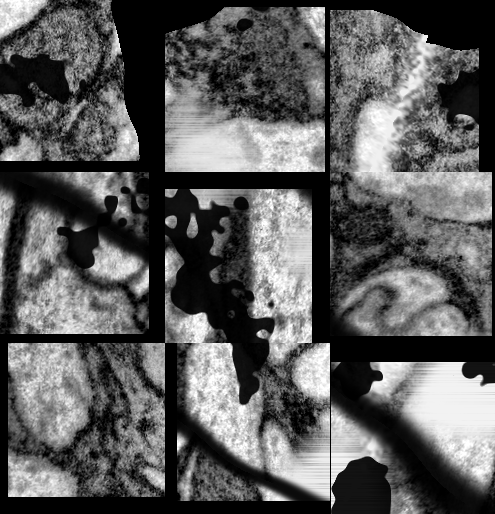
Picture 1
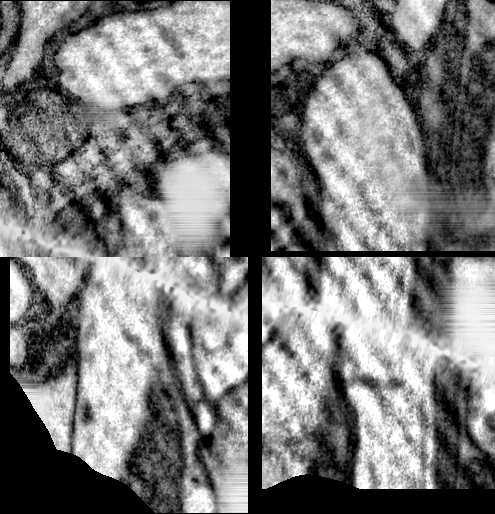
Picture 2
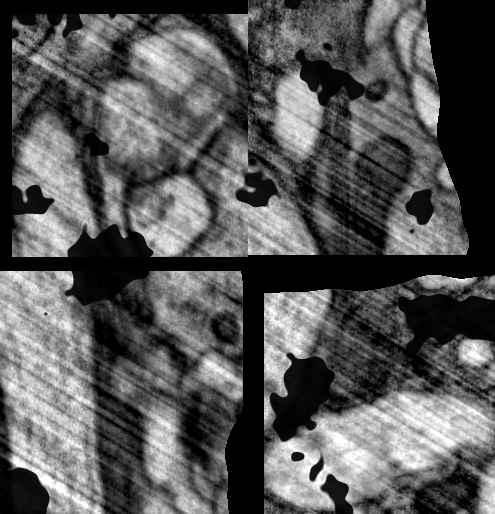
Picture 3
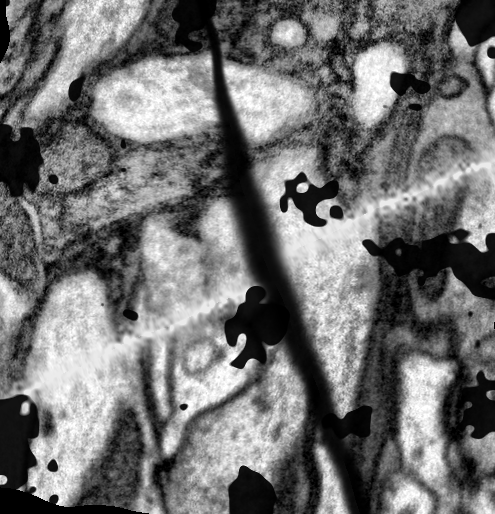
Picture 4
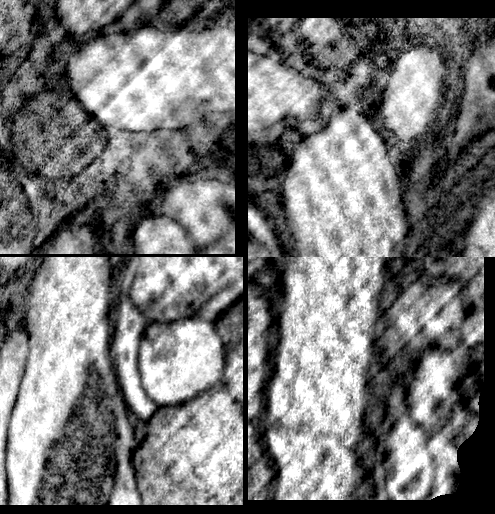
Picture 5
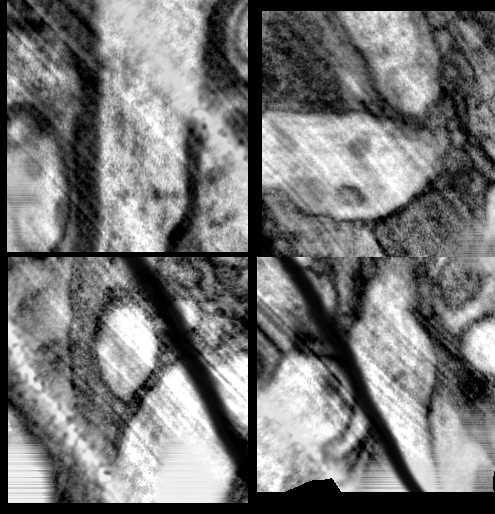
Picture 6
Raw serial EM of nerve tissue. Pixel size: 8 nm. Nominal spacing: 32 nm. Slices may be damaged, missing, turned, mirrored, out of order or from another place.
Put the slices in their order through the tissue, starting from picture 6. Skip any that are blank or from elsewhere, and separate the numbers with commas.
6, 1, 5, 3, 2, 4

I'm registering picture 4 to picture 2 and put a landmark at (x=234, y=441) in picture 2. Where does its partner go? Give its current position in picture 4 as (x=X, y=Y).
(x=196, y=467)

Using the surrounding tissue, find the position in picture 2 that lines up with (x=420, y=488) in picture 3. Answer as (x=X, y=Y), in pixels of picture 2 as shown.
(x=208, y=97)

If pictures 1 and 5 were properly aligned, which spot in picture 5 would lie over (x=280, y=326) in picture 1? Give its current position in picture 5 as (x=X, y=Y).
(x=327, y=439)

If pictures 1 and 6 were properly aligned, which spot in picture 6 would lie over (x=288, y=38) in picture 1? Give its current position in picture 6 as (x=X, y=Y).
(x=323, y=35)

